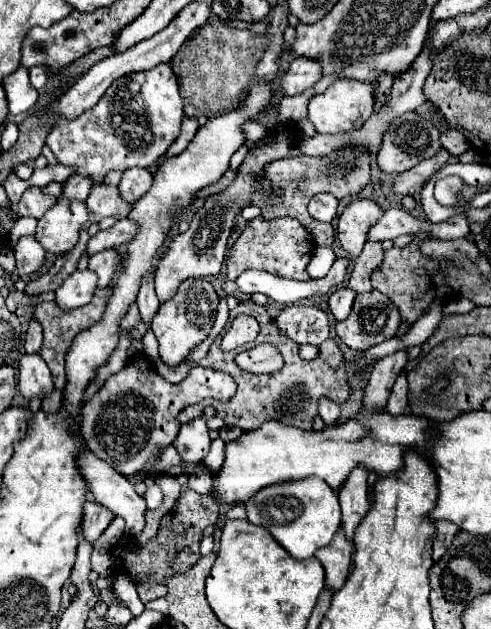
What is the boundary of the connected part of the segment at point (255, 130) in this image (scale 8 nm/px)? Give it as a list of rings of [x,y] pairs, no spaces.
[[[257,121],[247,122],[243,130],[247,141],[259,141],[266,134],[265,126]]]

